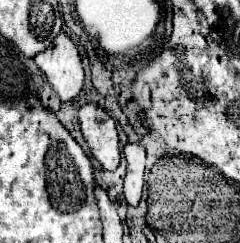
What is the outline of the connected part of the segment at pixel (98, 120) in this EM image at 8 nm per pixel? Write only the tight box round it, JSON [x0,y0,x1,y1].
[78,105,120,171]

